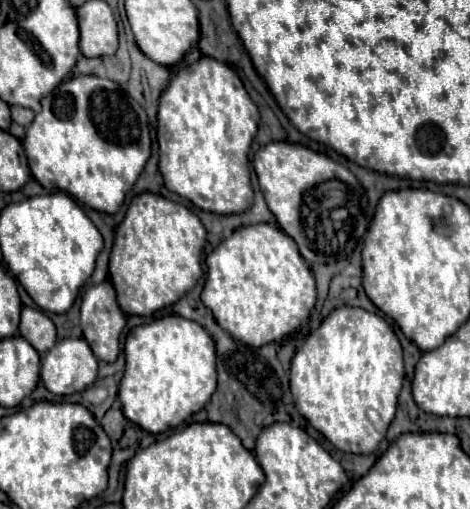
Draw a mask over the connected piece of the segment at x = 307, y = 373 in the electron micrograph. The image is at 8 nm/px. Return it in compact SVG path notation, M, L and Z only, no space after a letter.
M341 307L333 309L323 319L319 329L309 333L305 343L297 349L297 353L291 359L289 375L291 375L291 393L297 411L337 449L345 453L369 455L371 451L377 449L377 445L385 437L393 421L391 415L395 417L397 395L401 391L405 377L403 349L397 335L383 317L359 307Z

